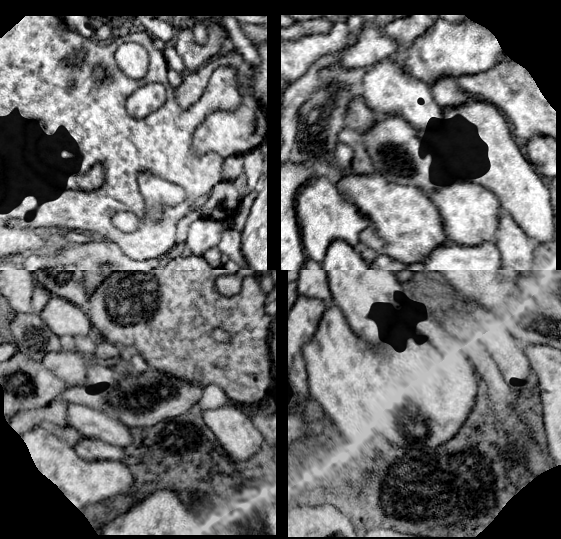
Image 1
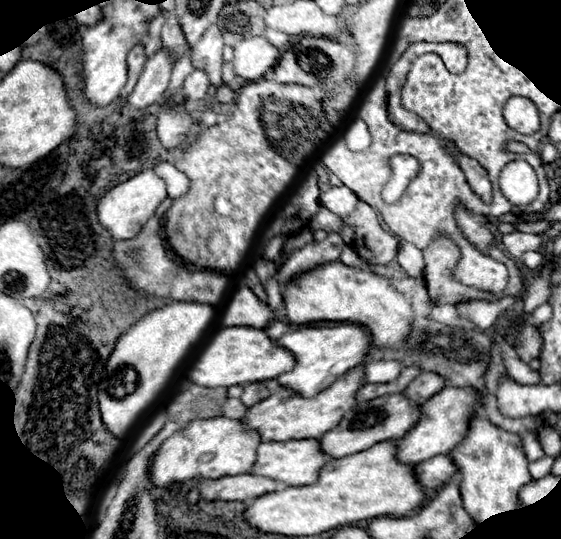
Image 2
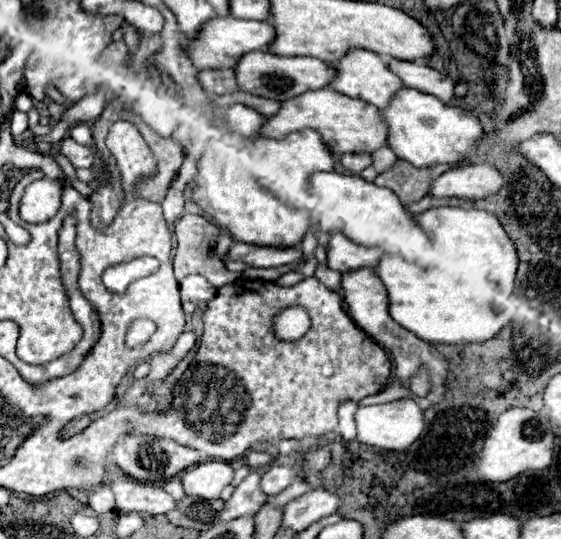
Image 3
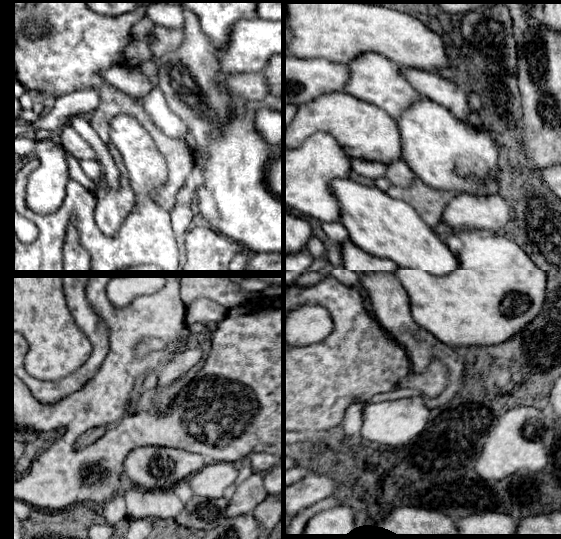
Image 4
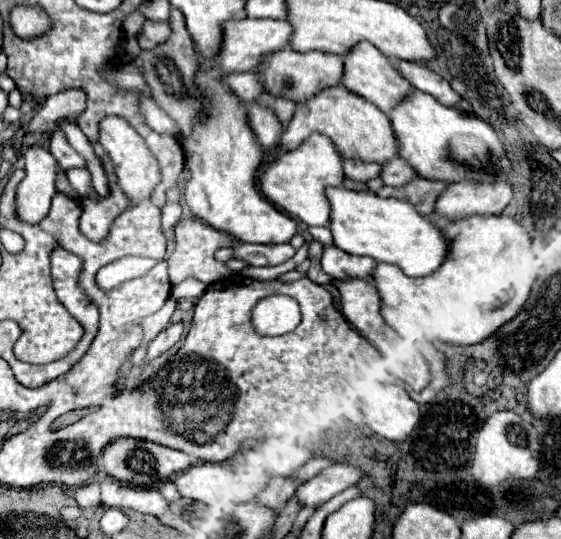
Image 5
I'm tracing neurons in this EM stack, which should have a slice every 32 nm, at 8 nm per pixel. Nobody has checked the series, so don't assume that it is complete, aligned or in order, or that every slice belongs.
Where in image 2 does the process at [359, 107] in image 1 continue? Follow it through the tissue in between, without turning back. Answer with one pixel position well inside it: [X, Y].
[426, 385]

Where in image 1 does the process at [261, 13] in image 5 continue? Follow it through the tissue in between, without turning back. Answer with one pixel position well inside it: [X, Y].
[446, 94]

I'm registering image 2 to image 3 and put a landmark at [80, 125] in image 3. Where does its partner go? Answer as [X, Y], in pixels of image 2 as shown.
[534, 265]

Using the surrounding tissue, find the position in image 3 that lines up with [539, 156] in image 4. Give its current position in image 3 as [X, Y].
[526, 128]

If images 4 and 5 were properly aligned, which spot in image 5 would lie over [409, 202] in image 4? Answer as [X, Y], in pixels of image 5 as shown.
[402, 199]

